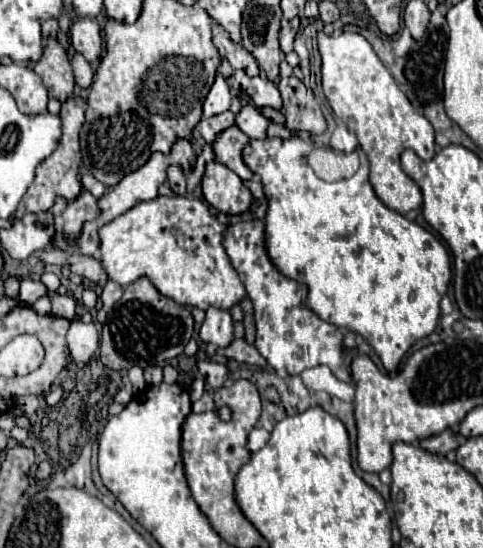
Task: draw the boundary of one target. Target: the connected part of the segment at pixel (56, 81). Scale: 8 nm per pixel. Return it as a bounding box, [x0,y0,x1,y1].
[34,37,74,101]

